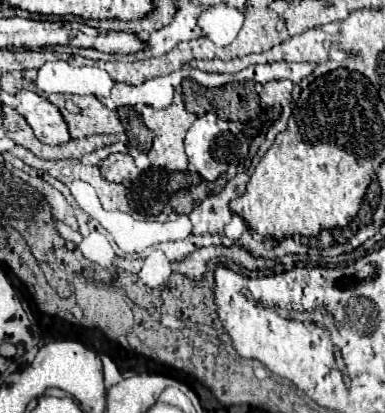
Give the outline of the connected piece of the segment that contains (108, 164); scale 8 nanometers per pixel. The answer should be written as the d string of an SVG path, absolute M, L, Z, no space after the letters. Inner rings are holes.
M109 154L99 168L101 176L109 182L127 182L141 174L141 170L135 166L129 154Z

